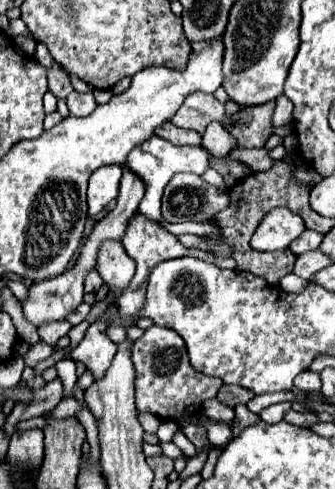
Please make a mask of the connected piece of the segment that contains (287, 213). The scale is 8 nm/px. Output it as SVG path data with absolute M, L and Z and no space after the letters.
M273 208L257 226L251 246L259 252L285 250L305 230L303 220L289 208Z

